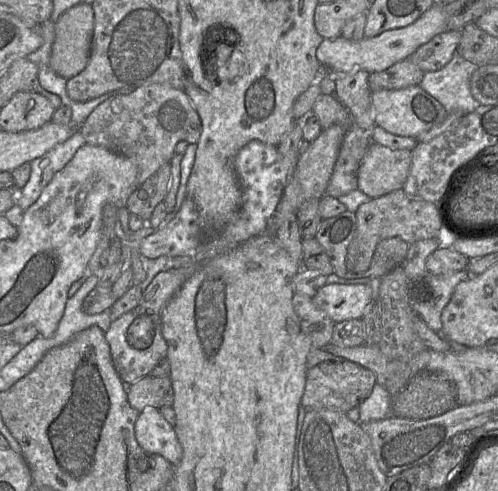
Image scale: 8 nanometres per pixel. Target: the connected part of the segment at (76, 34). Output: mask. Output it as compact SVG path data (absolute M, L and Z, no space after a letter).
M79 3L66 10L54 23L50 67L66 80L78 75L88 64L94 34L92 4Z

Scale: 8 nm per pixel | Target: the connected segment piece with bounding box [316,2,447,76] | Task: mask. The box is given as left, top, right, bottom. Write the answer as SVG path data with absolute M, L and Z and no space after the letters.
M436 2L412 24L385 31L375 37L361 40L348 40L342 35L333 39L323 39L316 50L316 58L321 66L334 76L345 75L358 70L368 73L388 69L402 60L408 59L420 46L436 35L447 31L445 4Z

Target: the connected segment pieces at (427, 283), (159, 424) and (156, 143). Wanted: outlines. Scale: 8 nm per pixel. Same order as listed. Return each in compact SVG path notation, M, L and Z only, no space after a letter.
M467 269L448 275L425 272L408 279L407 301L412 310L436 333L442 332L441 314L455 287L470 277Z
M147 408L139 412L135 422L135 437L147 453L158 454L176 466L182 457L182 447L174 427L169 424L159 409Z
M150 84L140 86L129 94L108 98L91 112L80 127L80 131L87 144L106 148L133 161L138 169L137 184L141 185L162 165L170 163L175 146L179 141L186 141L189 144L198 143L202 123L184 90L162 84Z

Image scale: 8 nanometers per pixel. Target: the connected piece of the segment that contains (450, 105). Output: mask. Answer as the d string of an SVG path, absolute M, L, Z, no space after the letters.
M455 52L442 69L424 73L419 85L443 105L448 113L461 111L469 114L480 106L470 90L470 78L478 68Z

